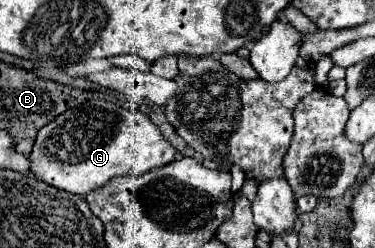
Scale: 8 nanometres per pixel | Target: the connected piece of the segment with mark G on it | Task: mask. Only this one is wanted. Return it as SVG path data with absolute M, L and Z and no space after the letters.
M89 99L41 127L29 155L31 171L39 181L77 195L103 187L111 177L143 175L173 159L175 149L143 113L103 99Z

